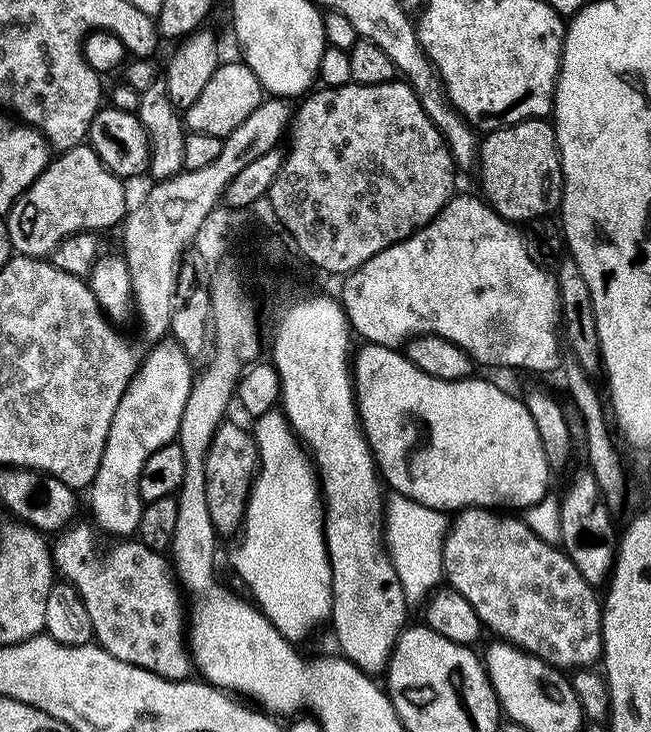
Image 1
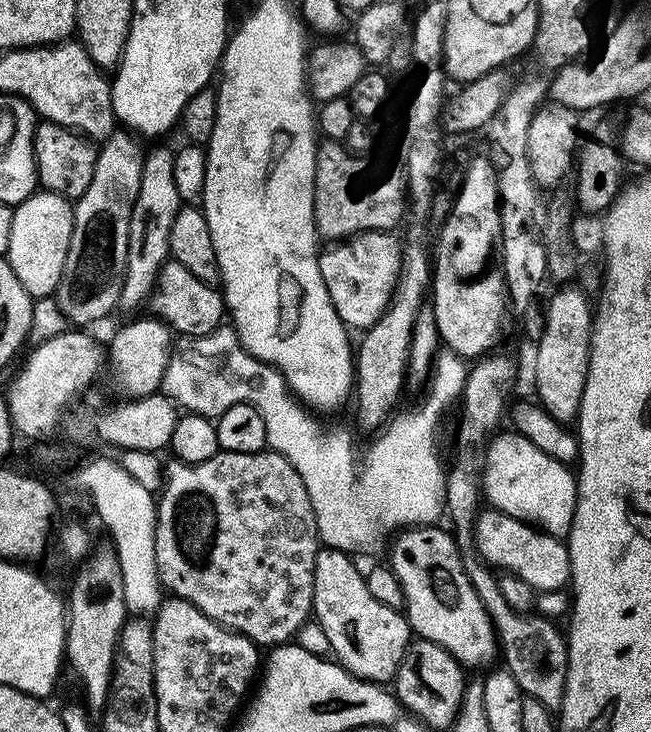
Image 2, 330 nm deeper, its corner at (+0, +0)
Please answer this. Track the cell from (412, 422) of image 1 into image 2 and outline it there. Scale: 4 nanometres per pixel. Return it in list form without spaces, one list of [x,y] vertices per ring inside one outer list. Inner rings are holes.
[[[515,430],[493,435],[486,449],[482,496],[497,512],[518,518],[552,536],[567,537],[576,513],[576,482],[573,469],[567,464],[542,454],[534,442]]]

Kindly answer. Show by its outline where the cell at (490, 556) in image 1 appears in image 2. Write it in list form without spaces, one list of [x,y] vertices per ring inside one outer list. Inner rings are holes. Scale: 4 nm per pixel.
[[[481,511],[474,525],[474,539],[476,550],[485,564],[501,573],[512,572],[522,578],[522,582],[536,589],[537,593],[556,592],[563,584],[565,587],[571,581],[572,567],[567,543],[561,537],[524,524],[518,518],[507,516],[505,512]]]

